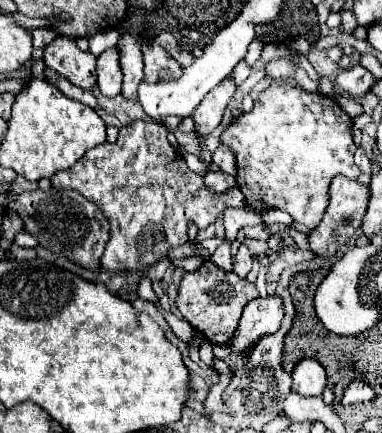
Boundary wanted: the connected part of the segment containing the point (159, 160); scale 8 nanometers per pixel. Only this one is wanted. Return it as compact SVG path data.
M131 121L129 125L119 129L119 137L115 143L103 143L87 151L87 155L71 167L71 171L55 173L51 179L55 189L73 189L81 193L87 201L95 203L101 213L107 217L111 225L111 239L105 247L101 267L109 273L133 273L143 271L145 267L157 263L161 257L169 257L169 253L185 245L187 239L187 223L197 223L197 227L211 225L217 215L223 213L225 207L245 207L243 193L235 187L229 193L211 193L203 185L201 175L193 173L181 153L177 153L167 141L167 127L151 121Z

